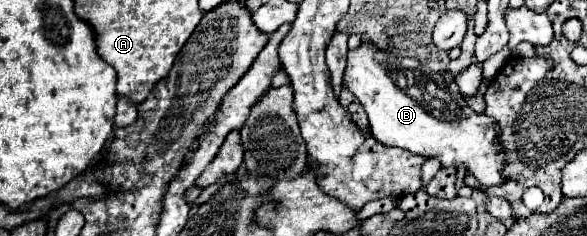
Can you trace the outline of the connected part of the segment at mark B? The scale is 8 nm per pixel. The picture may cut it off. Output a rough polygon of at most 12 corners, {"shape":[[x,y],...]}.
{"shape":[[361,43],[345,87],[379,143],[507,183],[499,123]]}

